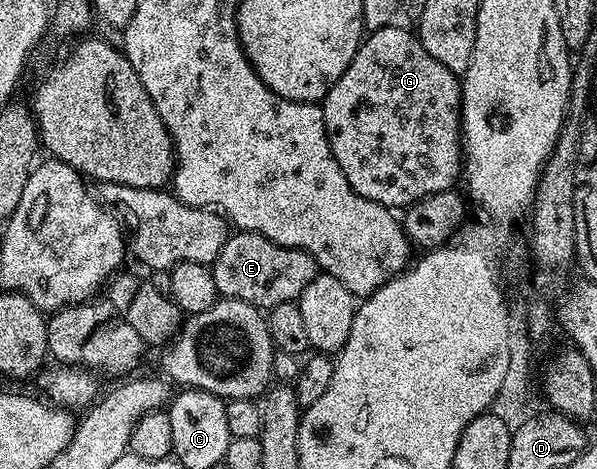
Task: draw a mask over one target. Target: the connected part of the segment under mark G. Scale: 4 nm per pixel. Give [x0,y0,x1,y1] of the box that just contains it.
[322,24,462,208]

